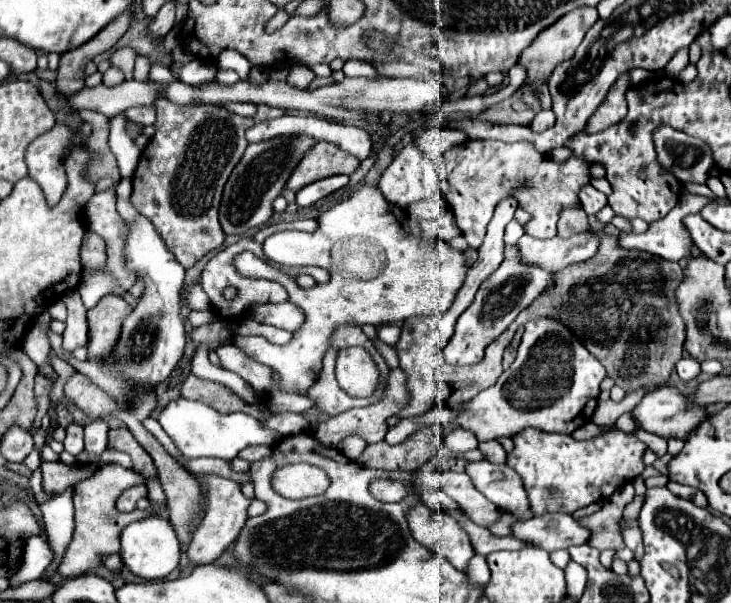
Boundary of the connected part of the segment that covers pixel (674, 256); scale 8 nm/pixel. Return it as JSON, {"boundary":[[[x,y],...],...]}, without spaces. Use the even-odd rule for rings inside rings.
{"boundary":[[[683,193],[679,199],[679,205],[675,205],[671,213],[667,213],[665,217],[649,223],[649,229],[645,233],[621,235],[619,241],[625,249],[641,249],[651,255],[665,257],[669,261],[687,259],[693,255],[695,245],[689,233],[685,233],[682,218],[686,214],[697,213],[703,207],[703,203],[709,203],[709,201],[711,199],[707,197]]]}

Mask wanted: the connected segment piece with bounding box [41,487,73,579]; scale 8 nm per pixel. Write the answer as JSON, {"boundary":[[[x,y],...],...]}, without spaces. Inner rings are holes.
{"boundary":[[[73,487],[67,489],[65,493],[55,495],[45,505],[41,505],[45,533],[51,543],[51,549],[55,551],[55,559],[49,565],[49,569],[45,571],[43,579],[49,579],[53,575],[53,571],[57,569],[57,565],[61,561],[65,547],[71,541],[71,535],[73,535],[73,497],[71,495],[73,495]]]}

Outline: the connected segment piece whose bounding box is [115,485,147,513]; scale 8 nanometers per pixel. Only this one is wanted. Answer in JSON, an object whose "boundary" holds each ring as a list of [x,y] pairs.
{"boundary":[[[145,485],[129,487],[129,489],[125,489],[125,491],[119,495],[115,507],[117,507],[117,511],[123,511],[123,513],[125,513],[125,511],[133,511],[133,509],[135,509],[135,503],[137,503],[141,497],[147,497],[147,487],[145,487]]]}

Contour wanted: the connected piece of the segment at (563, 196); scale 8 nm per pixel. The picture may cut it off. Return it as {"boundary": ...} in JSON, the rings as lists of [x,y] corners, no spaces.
{"boundary":[[[469,139],[469,141],[449,149],[447,153],[444,153],[443,158],[444,164],[436,165],[430,159],[426,160],[425,157],[419,157],[419,163],[427,165],[423,169],[423,173],[425,173],[423,175],[423,185],[425,185],[427,178],[444,181],[444,186],[446,186],[445,197],[447,197],[447,201],[451,205],[457,227],[461,229],[463,237],[467,239],[469,247],[473,247],[473,249],[481,247],[487,223],[493,217],[493,209],[505,197],[517,197],[519,207],[525,209],[531,215],[531,221],[523,225],[527,235],[531,235],[535,239],[551,239],[551,237],[555,237],[557,235],[557,221],[559,221],[561,211],[567,209],[567,207],[581,209],[581,201],[577,199],[577,193],[581,191],[583,185],[587,185],[591,181],[589,163],[585,163],[581,157],[573,155],[565,163],[555,163],[553,159],[545,159],[545,155],[539,153],[531,143],[511,143],[511,145],[507,145],[507,143],[501,143],[501,141],[481,141],[481,139],[473,141],[473,139]]]}

